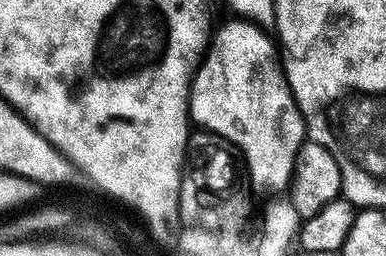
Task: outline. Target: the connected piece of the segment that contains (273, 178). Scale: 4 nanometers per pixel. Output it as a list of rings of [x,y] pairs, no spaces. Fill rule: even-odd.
[[[231,18],[231,19],[235,19],[235,20],[227,20],[224,22],[223,25],[220,26],[220,28],[218,25],[218,27],[216,27],[214,29],[213,35],[210,37],[209,43],[208,43],[200,61],[199,61],[196,69],[195,69],[195,75],[191,77],[191,99],[189,101],[189,116],[190,116],[190,119],[192,121],[194,121],[194,123],[195,123],[195,120],[197,123],[199,123],[196,125],[198,125],[198,127],[200,129],[203,129],[203,130],[206,130],[209,132],[214,132],[216,136],[222,138],[224,141],[226,141],[226,143],[228,145],[234,146],[237,149],[237,152],[238,152],[237,147],[239,147],[240,153],[238,152],[238,155],[241,157],[241,160],[242,160],[241,155],[243,155],[243,160],[245,163],[247,163],[247,176],[249,179],[251,179],[252,190],[255,192],[260,192],[260,194],[263,195],[263,198],[275,198],[275,197],[278,197],[280,194],[286,193],[288,191],[288,189],[290,189],[290,187],[291,187],[291,175],[293,175],[293,173],[295,173],[295,163],[297,162],[297,154],[299,153],[299,147],[305,143],[305,137],[307,135],[306,126],[303,125],[303,118],[302,118],[301,110],[299,109],[299,107],[297,106],[297,102],[293,98],[293,94],[291,93],[291,87],[289,87],[289,85],[287,84],[287,74],[286,74],[286,72],[283,71],[280,61],[277,59],[276,41],[274,39],[272,39],[272,37],[270,40],[270,38],[267,37],[270,35],[268,35],[268,33],[266,31],[264,31],[264,29],[260,28],[259,25],[257,25],[257,24],[251,23],[251,21],[246,18]]]

